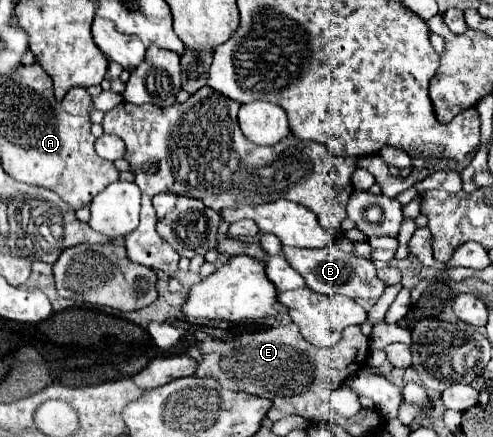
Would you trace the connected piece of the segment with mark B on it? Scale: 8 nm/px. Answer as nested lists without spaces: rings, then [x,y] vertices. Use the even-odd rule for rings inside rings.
[[[283,246],[283,256],[305,278],[307,286],[313,292],[323,292],[323,294],[335,294],[337,292],[337,294],[343,294],[349,298],[373,298],[373,300],[377,300],[385,290],[385,284],[379,282],[379,278],[375,274],[373,262],[369,262],[357,254],[345,254],[337,246],[327,246],[327,248],[319,248],[319,250]]]

